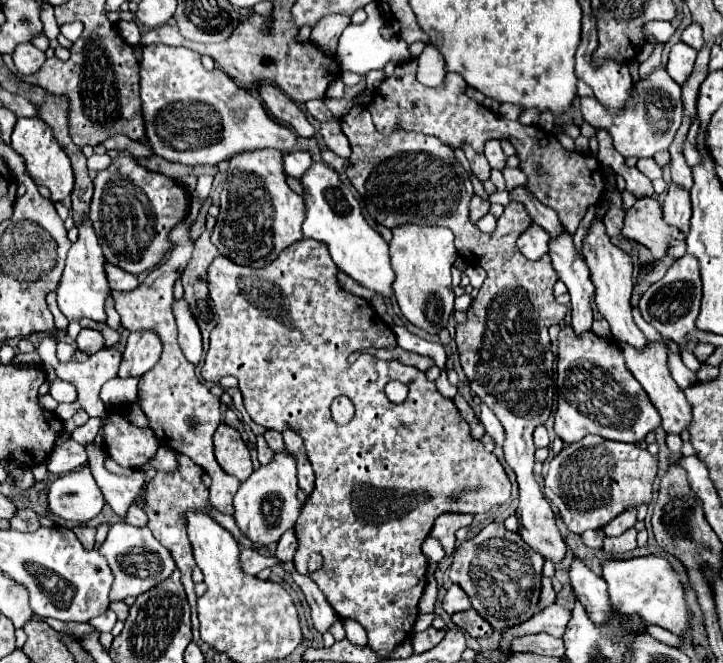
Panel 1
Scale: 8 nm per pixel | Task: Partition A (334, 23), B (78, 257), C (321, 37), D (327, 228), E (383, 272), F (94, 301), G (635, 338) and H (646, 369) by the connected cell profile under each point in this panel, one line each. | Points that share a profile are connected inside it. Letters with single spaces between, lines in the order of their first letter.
A C
B F
D E
G
H

